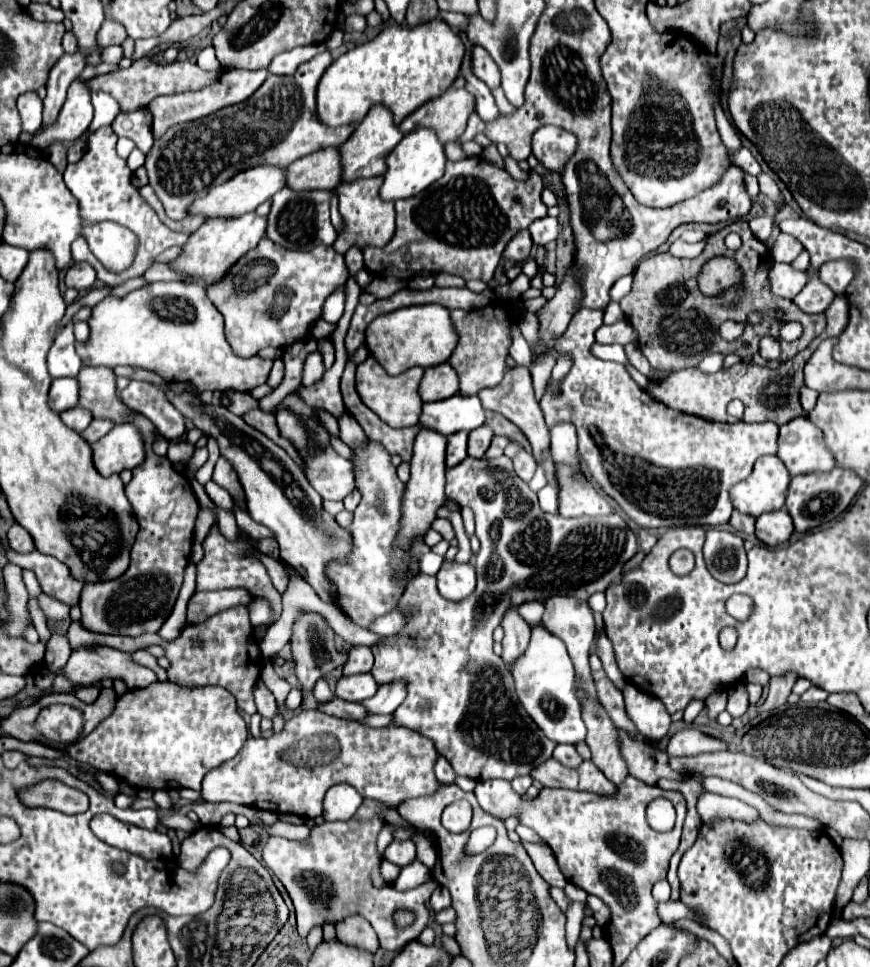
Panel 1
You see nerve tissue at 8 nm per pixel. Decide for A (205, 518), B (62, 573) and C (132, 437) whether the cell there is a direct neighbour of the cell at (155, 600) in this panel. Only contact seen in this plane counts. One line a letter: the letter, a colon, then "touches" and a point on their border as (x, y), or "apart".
A: touches (194, 525)
B: touches (80, 594)
C: touches (143, 457)

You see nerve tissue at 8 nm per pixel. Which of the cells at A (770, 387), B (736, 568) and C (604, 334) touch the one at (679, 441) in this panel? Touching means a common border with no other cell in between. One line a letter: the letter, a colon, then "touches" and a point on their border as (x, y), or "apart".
A: touches (706, 418)
B: touches (715, 527)
C: touches (595, 332)

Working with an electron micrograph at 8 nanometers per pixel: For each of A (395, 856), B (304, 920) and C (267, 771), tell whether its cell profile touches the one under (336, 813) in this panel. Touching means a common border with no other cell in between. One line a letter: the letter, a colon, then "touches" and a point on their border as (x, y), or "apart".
A: apart
B: touches (348, 818)
C: touches (336, 784)

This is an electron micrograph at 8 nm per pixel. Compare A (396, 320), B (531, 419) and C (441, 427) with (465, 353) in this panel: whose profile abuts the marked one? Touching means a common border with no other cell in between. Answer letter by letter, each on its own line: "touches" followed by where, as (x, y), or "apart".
A: touches (455, 334)
B: touches (494, 384)
C: touches (466, 395)

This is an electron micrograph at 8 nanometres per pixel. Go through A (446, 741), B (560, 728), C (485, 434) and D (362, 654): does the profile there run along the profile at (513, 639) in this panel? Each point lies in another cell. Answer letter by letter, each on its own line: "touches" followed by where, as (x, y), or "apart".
A: touches (504, 612)
B: touches (524, 648)
C: apart
D: apart

